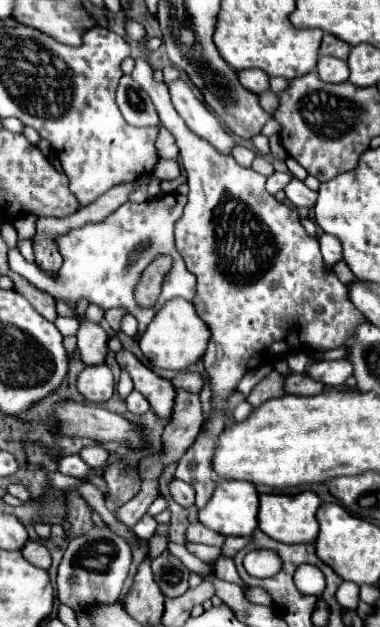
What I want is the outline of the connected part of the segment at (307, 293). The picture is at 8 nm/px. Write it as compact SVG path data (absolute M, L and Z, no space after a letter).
M136 58L136 66L132 78L148 92L152 98L156 112L164 124L176 138L180 148L180 160L188 178L188 204L184 216L176 222L176 250L184 258L186 268L198 280L198 292L194 296L194 306L202 320L210 326L212 336L204 354L206 374L210 376L212 386L212 402L214 410L210 420L206 422L206 430L196 438L190 450L178 460L176 472L172 478L184 480L192 484L196 490L196 506L204 508L216 488L214 472L210 470L210 454L214 452L214 438L226 426L226 404L228 396L236 390L240 378L256 368L262 360L260 350L268 350L268 354L288 354L292 350L330 350L340 348L346 338L352 334L352 328L358 322L364 322L364 316L348 298L346 286L332 274L332 270L324 268L324 260L320 254L320 246L316 238L310 238L300 222L300 214L286 204L278 202L274 196L266 194L264 176L254 172L252 168L242 168L232 156L220 154L206 140L196 136L174 110L168 94L168 86L154 80L154 68L148 58Z

